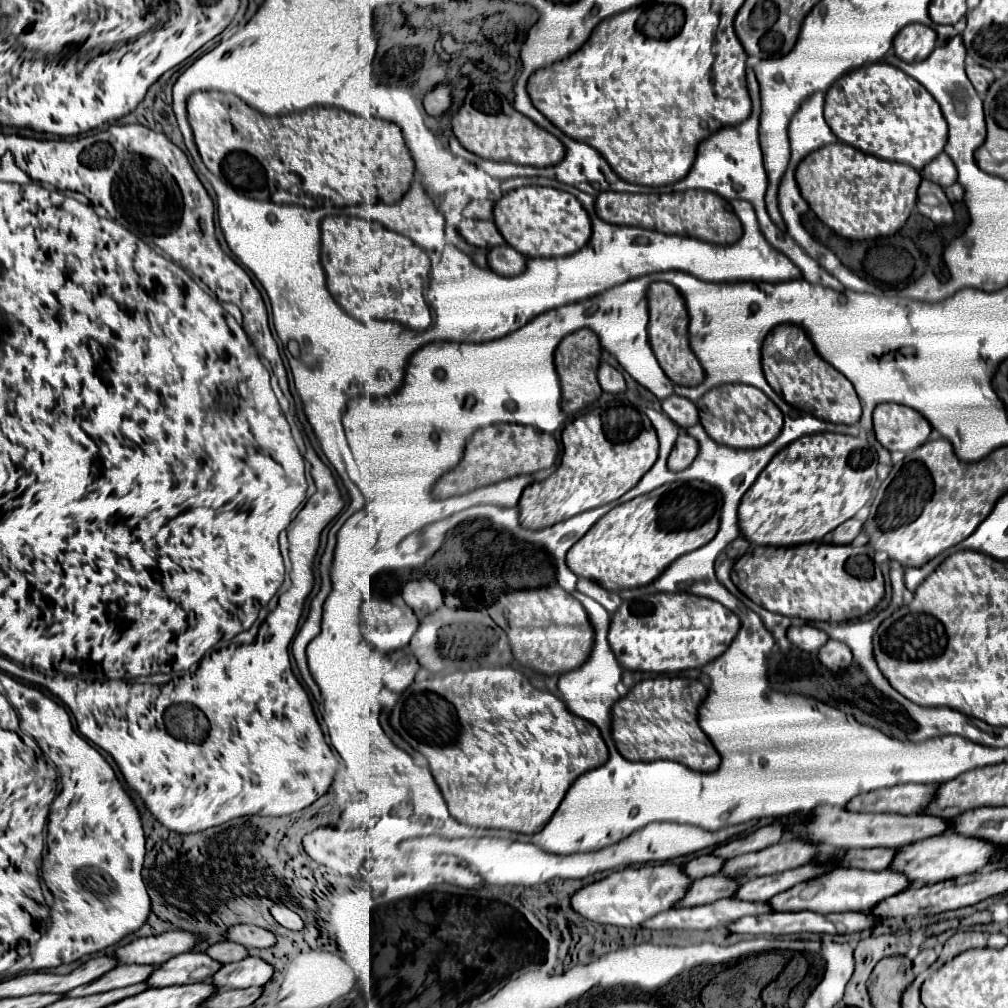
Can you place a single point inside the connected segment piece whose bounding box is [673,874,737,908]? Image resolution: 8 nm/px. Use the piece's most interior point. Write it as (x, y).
(710, 889)

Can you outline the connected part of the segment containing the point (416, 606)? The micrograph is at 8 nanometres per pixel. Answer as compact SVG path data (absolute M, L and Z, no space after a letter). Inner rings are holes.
M413 580L401 592L405 604L421 618L443 604L443 590L433 580Z

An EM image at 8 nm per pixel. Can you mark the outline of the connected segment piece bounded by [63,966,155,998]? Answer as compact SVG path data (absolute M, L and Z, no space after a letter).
M117 966L97 980L69 990L67 994L63 994L63 998L91 996L91 994L101 994L101 992L107 992L107 990L123 988L123 986L129 986L129 984L139 984L149 976L151 970L155 970L155 966Z

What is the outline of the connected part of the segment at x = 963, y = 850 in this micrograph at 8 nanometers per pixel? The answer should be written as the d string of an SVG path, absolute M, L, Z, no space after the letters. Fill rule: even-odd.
M941 834L933 838L925 838L919 842L911 842L907 846L901 846L895 850L893 862L889 864L889 870L905 874L909 884L923 886L923 884L935 884L941 880L973 874L975 870L989 866L989 854L993 854L997 846L989 846L989 842L981 842L979 838L965 838L961 834Z

